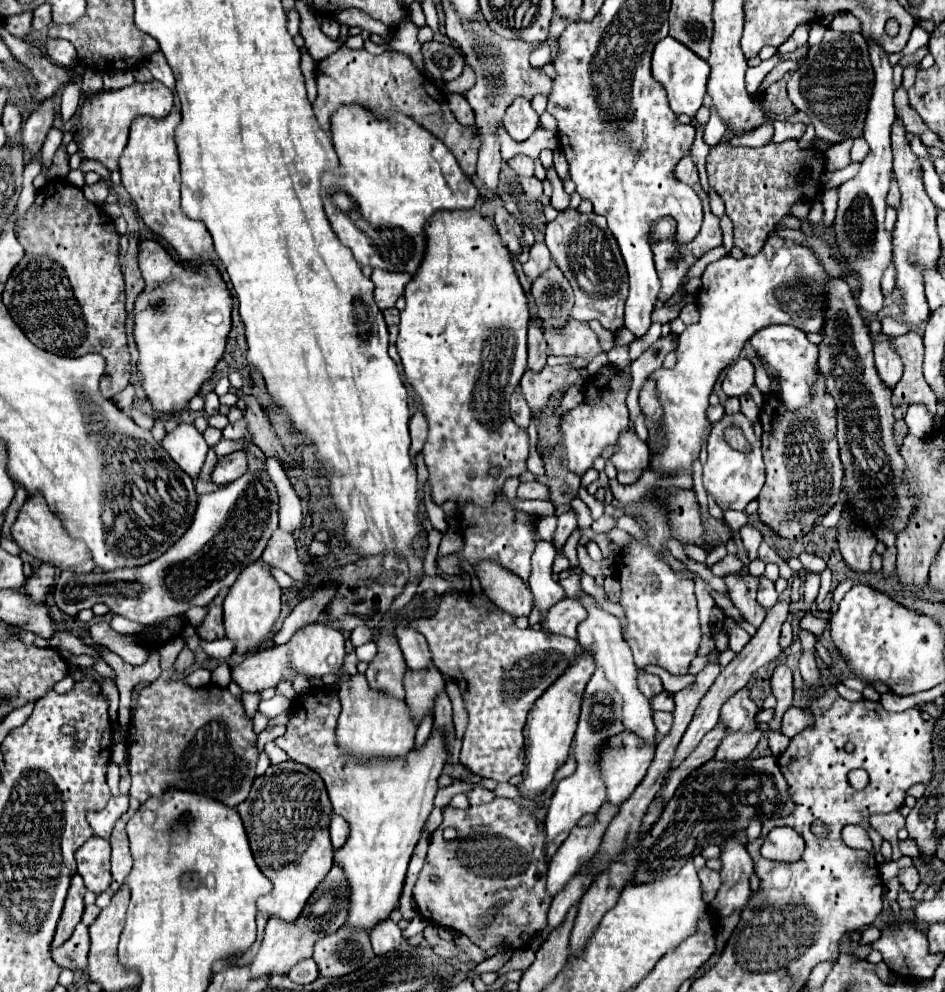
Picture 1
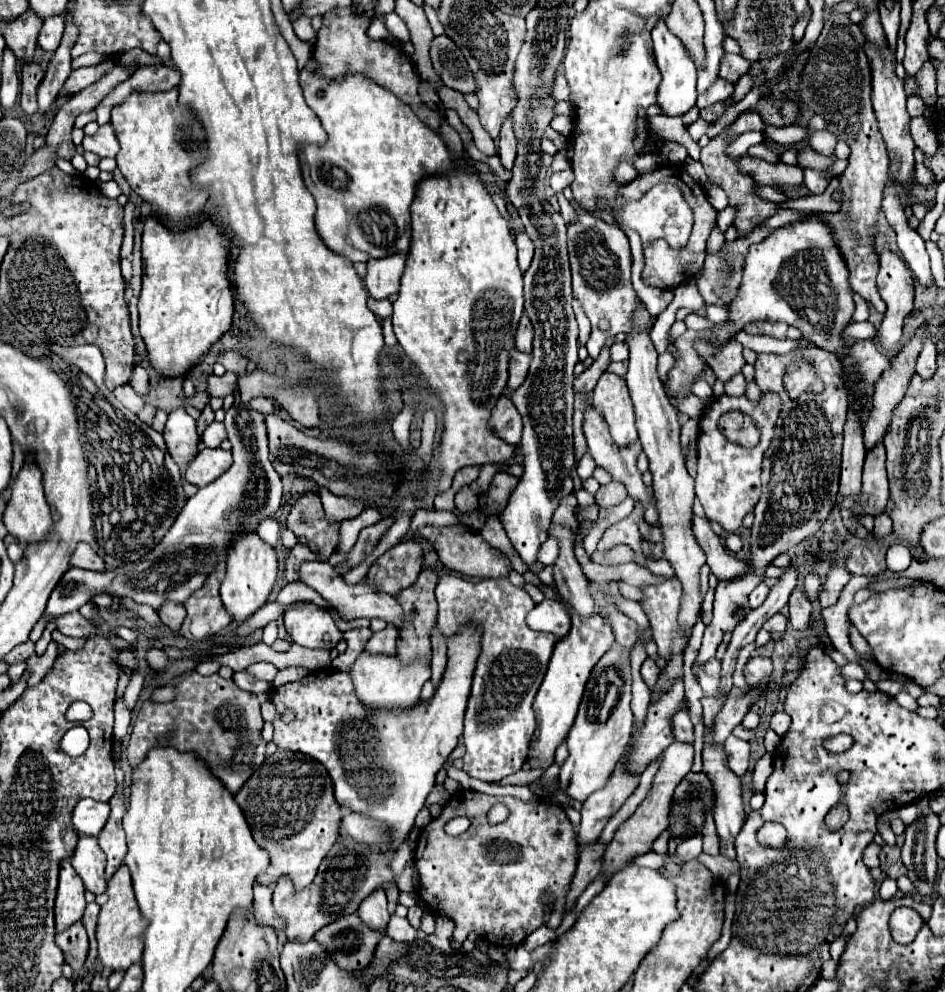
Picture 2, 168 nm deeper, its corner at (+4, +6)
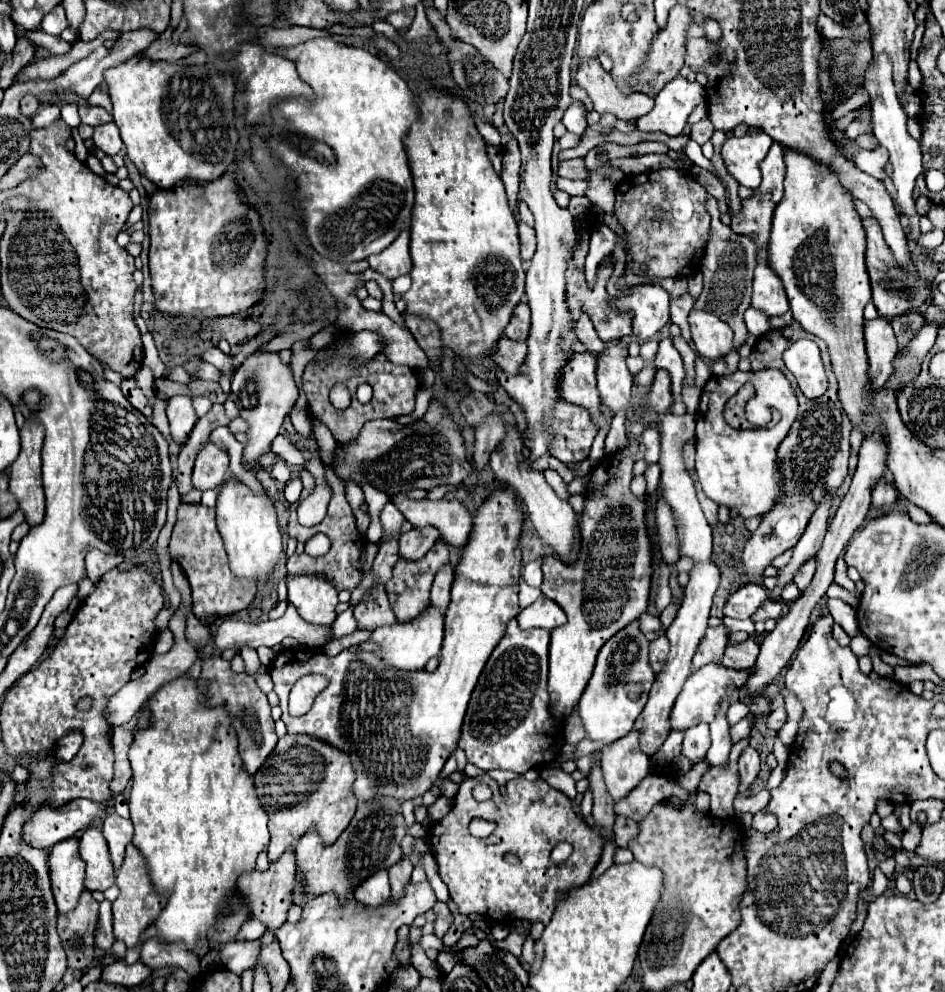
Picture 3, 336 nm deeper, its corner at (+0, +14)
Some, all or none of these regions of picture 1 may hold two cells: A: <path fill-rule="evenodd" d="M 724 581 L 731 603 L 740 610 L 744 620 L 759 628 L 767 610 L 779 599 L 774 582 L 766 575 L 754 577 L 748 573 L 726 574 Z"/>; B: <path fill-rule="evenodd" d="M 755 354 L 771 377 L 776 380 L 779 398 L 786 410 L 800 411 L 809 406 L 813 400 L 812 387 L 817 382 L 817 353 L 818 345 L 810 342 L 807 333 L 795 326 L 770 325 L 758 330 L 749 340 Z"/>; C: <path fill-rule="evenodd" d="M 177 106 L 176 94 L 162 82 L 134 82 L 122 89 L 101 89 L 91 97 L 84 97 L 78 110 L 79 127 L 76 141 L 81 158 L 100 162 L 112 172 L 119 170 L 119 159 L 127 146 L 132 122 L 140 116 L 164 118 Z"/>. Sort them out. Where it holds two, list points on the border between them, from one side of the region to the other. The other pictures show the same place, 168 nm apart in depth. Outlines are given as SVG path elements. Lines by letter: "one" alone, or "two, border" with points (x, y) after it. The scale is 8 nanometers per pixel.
A: two, border (759, 577), (756, 588), (756, 600), (766, 611)
B: one
C: one

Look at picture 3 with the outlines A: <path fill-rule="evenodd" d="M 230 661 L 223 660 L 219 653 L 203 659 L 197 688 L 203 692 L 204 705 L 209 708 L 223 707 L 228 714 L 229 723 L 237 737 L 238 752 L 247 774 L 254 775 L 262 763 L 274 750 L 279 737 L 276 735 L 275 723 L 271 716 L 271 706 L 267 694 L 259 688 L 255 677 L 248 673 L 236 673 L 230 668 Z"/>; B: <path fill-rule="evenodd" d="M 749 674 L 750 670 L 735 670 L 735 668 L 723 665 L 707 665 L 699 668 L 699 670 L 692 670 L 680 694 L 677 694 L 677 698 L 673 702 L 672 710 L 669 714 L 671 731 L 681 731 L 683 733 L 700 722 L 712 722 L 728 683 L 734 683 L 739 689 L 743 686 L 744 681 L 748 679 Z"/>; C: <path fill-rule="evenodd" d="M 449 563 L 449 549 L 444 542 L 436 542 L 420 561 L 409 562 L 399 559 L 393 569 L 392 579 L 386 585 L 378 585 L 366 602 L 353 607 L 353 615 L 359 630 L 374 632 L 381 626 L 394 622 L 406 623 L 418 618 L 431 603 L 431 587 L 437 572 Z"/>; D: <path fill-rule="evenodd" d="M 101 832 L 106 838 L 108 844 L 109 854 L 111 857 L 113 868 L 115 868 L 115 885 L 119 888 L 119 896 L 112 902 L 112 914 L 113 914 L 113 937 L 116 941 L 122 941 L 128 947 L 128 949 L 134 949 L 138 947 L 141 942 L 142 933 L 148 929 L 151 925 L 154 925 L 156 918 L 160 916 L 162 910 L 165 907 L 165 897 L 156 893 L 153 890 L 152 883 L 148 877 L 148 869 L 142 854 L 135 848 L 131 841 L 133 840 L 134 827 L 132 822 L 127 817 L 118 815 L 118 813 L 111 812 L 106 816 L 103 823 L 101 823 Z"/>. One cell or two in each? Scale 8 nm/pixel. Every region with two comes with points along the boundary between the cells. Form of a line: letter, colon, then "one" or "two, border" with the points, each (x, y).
A: one
B: one
C: two, border (385, 585), (384, 590), (387, 599), (397, 620)
D: two, border (130, 842), (124, 850), (121, 865), (116, 871)

